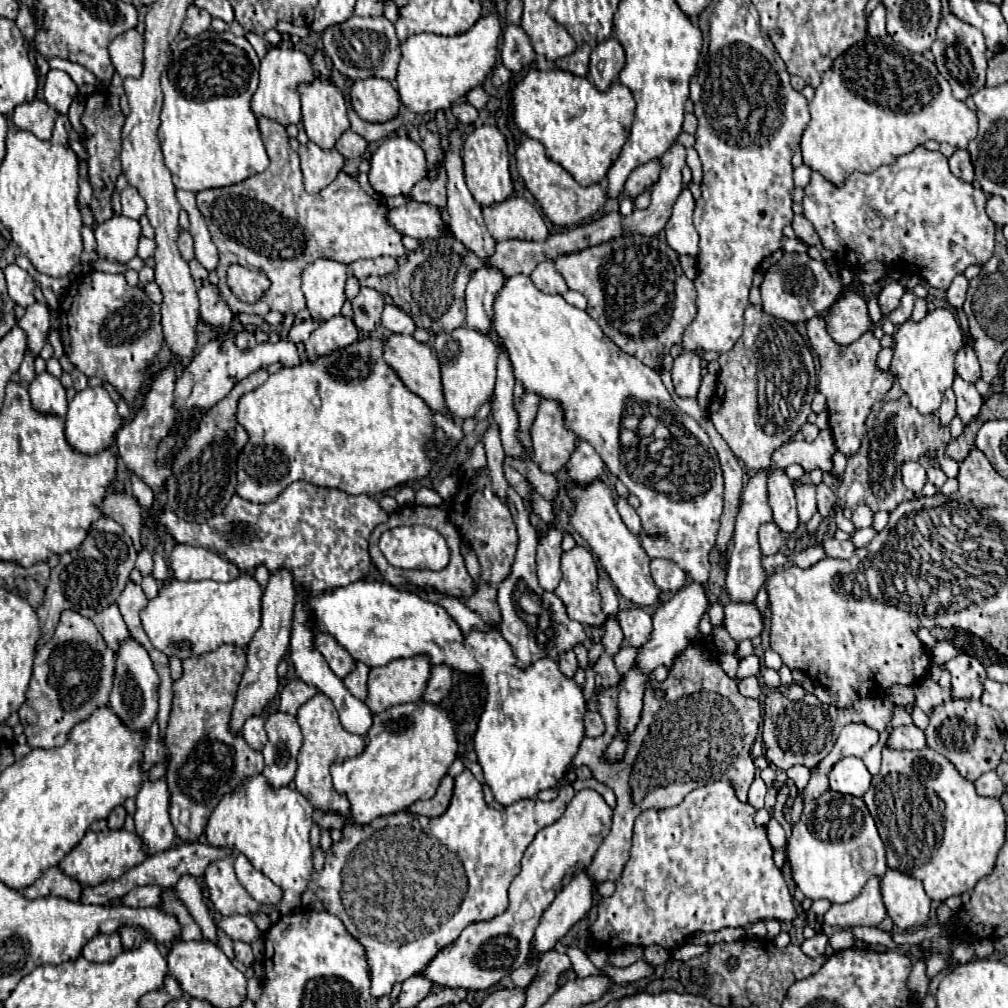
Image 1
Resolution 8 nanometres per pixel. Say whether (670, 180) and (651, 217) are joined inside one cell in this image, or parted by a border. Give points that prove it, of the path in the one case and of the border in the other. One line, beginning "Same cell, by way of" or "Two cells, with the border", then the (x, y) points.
Same cell, by way of (659, 198)

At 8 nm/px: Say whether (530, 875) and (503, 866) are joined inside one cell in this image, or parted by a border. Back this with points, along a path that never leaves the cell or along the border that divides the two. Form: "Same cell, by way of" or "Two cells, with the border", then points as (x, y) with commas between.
Two cells, with the border (507, 909), (509, 907), (509, 887), (513, 879), (521, 872), (523, 855), (527, 847), (533, 842), (535, 835)

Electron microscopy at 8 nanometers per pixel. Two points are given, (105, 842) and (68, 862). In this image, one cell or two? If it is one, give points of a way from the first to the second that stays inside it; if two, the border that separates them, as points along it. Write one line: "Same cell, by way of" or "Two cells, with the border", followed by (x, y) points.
Same cell, by way of (94, 849), (73, 855)

